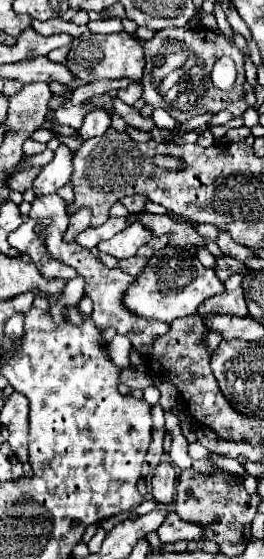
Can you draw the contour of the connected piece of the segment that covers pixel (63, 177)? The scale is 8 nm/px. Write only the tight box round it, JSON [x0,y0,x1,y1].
[33,142,73,194]

